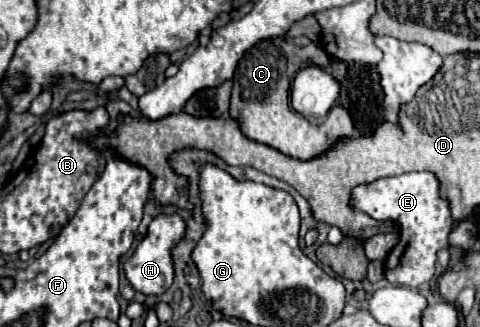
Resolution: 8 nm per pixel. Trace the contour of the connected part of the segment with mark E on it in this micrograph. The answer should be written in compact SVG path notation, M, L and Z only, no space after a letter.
M409 172L361 184L353 190L351 206L363 210L371 218L393 218L399 224L399 244L385 262L385 278L391 284L419 288L435 276L437 252L441 248L449 248L447 238L453 228L453 220L449 204L439 196L439 182L431 172Z

